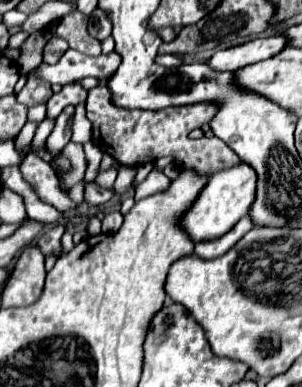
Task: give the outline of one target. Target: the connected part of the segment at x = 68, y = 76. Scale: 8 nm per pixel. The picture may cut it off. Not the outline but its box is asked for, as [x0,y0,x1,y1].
[28,49,120,85]

